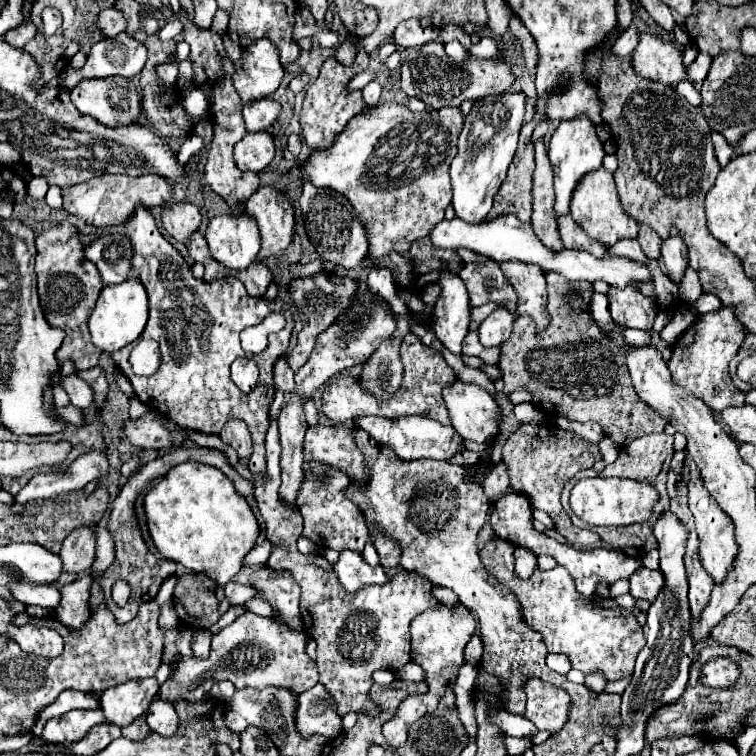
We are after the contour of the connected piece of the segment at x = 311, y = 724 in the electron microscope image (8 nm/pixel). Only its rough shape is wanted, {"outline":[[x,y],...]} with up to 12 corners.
{"outline":[[320,683],[298,695],[304,737],[340,735],[342,719]]}

